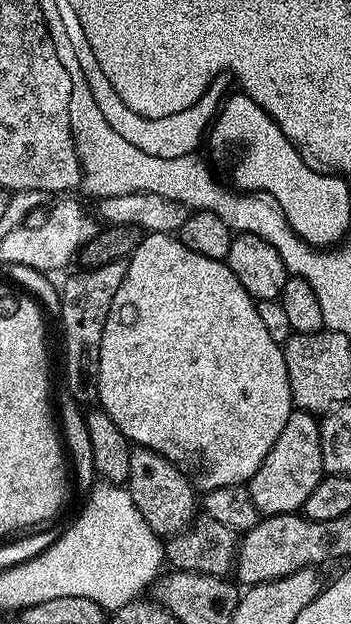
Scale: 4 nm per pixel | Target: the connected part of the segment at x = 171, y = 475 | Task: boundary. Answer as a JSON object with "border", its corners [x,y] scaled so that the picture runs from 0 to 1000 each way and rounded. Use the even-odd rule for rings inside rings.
{"border":[[[396,715],[376,718],[359,780],[370,798],[382,798],[382,811],[393,811],[393,824],[416,830],[416,843],[427,843],[427,849],[439,849],[444,859],[459,862],[501,859],[561,832],[561,784],[524,756],[507,753],[507,747],[496,747],[470,731],[439,721]]]}

